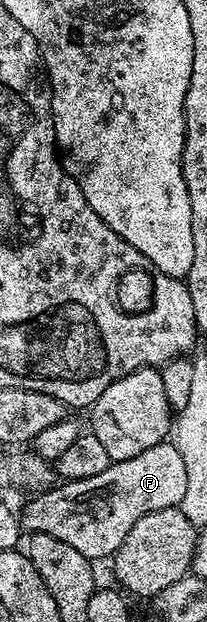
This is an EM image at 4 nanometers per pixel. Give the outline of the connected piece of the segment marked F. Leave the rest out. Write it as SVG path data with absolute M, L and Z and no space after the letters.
M165 441L146 449L146 453L138 453L138 457L109 462L108 467L94 477L70 479L40 495L31 496L24 512L19 512L18 522L25 532L28 531L32 535L49 535L58 537L58 541L66 541L66 545L78 549L78 553L82 553L82 557L90 561L108 561L115 556L122 541L126 541L126 533L130 533L130 529L134 529L134 524L142 521L146 513L158 513L158 509L179 507L182 497L186 497L186 465L175 442Z

